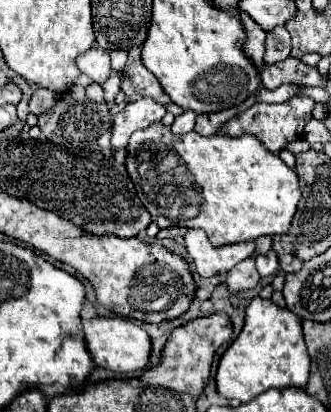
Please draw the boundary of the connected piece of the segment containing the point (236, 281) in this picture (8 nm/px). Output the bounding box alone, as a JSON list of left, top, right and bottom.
[228,259,260,293]

